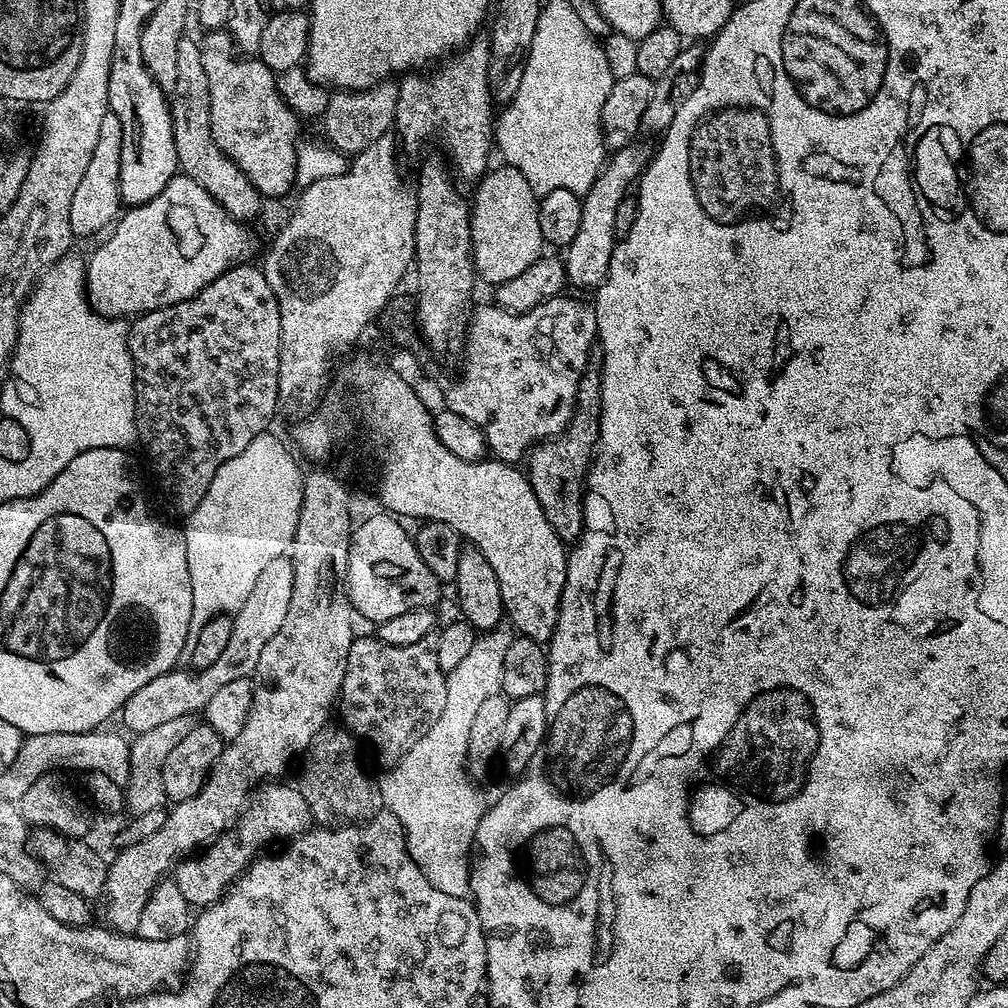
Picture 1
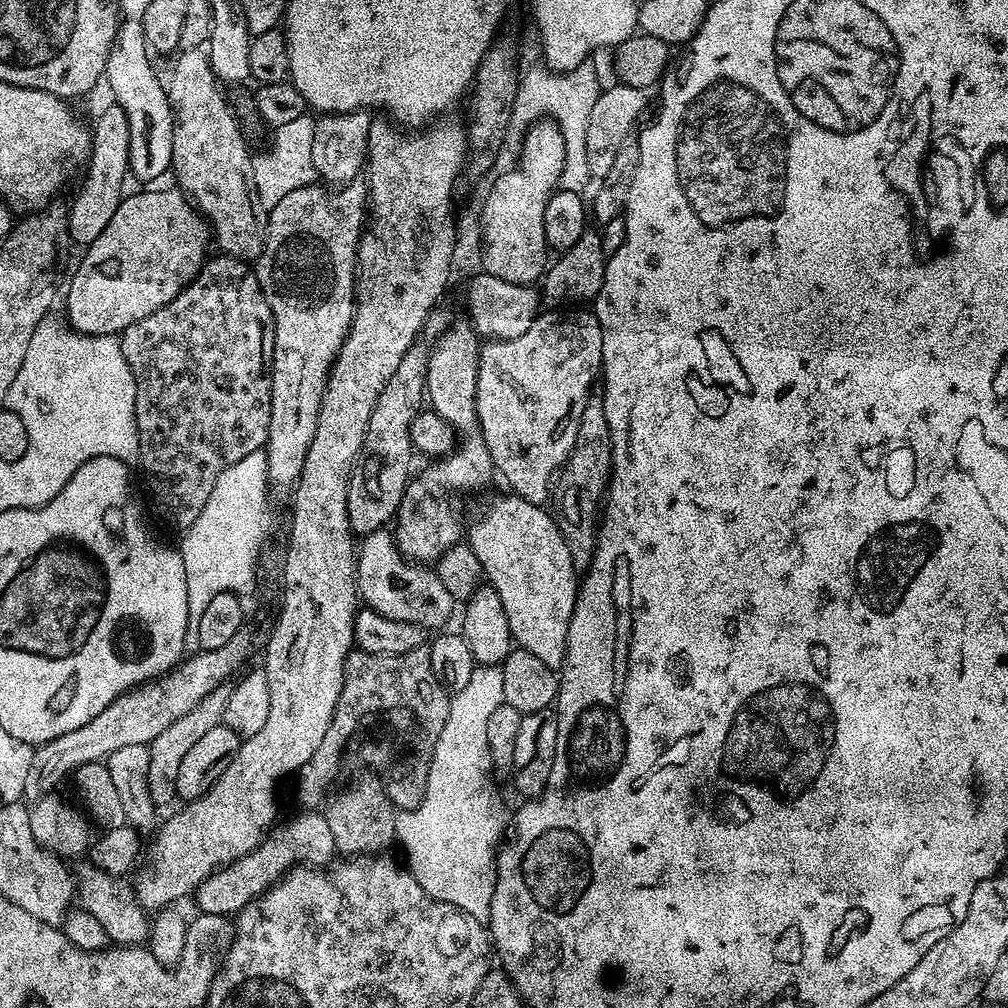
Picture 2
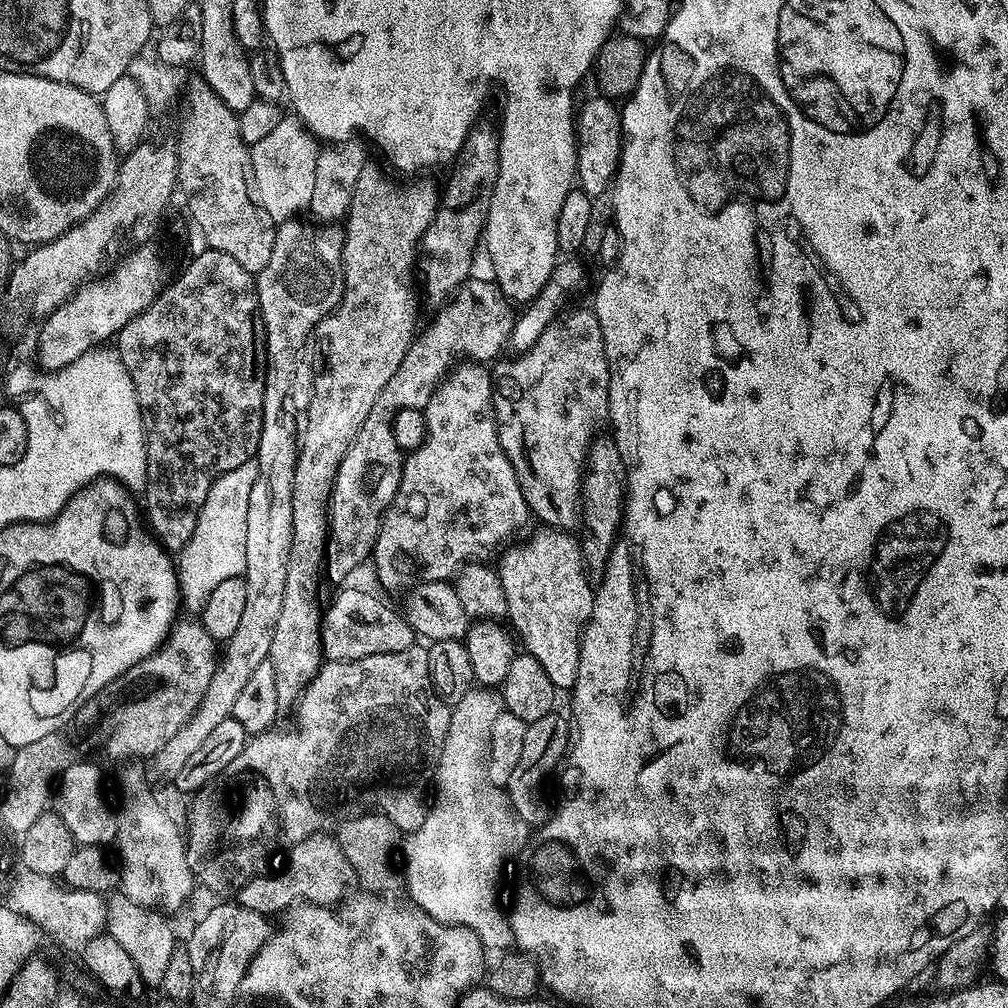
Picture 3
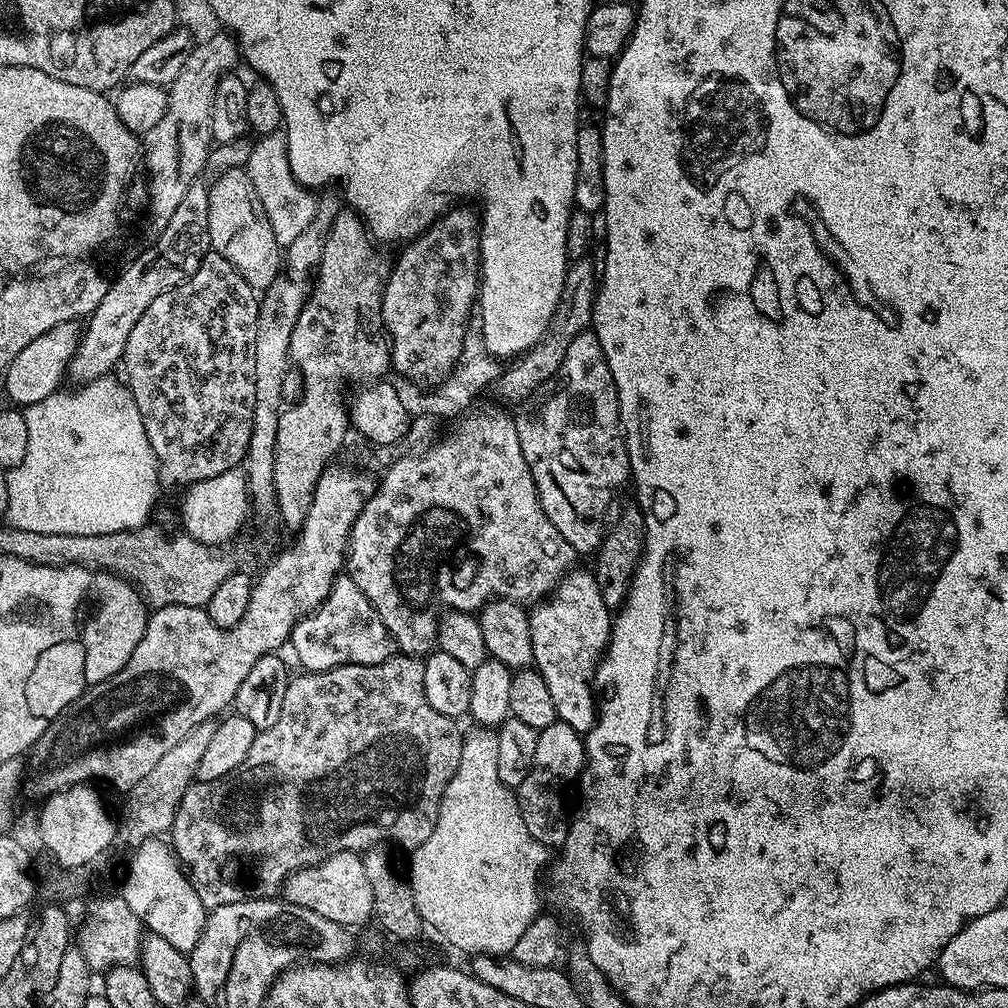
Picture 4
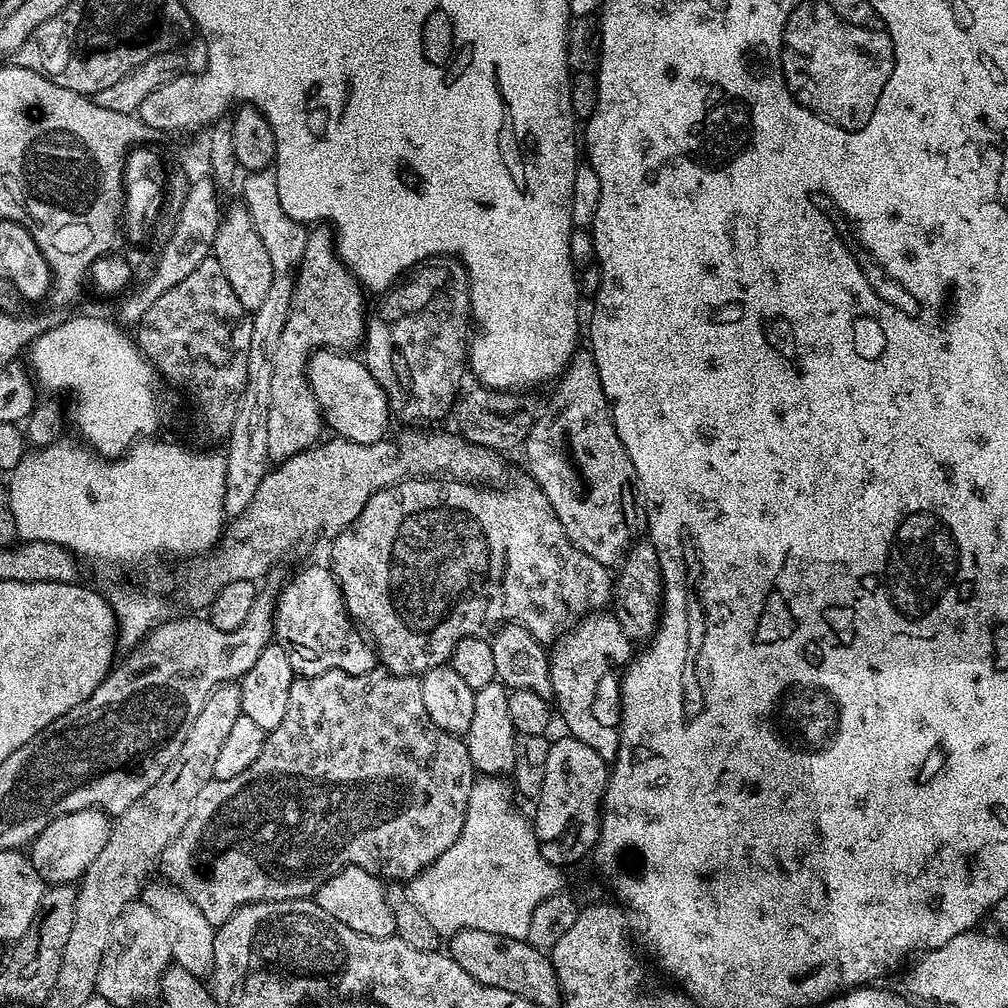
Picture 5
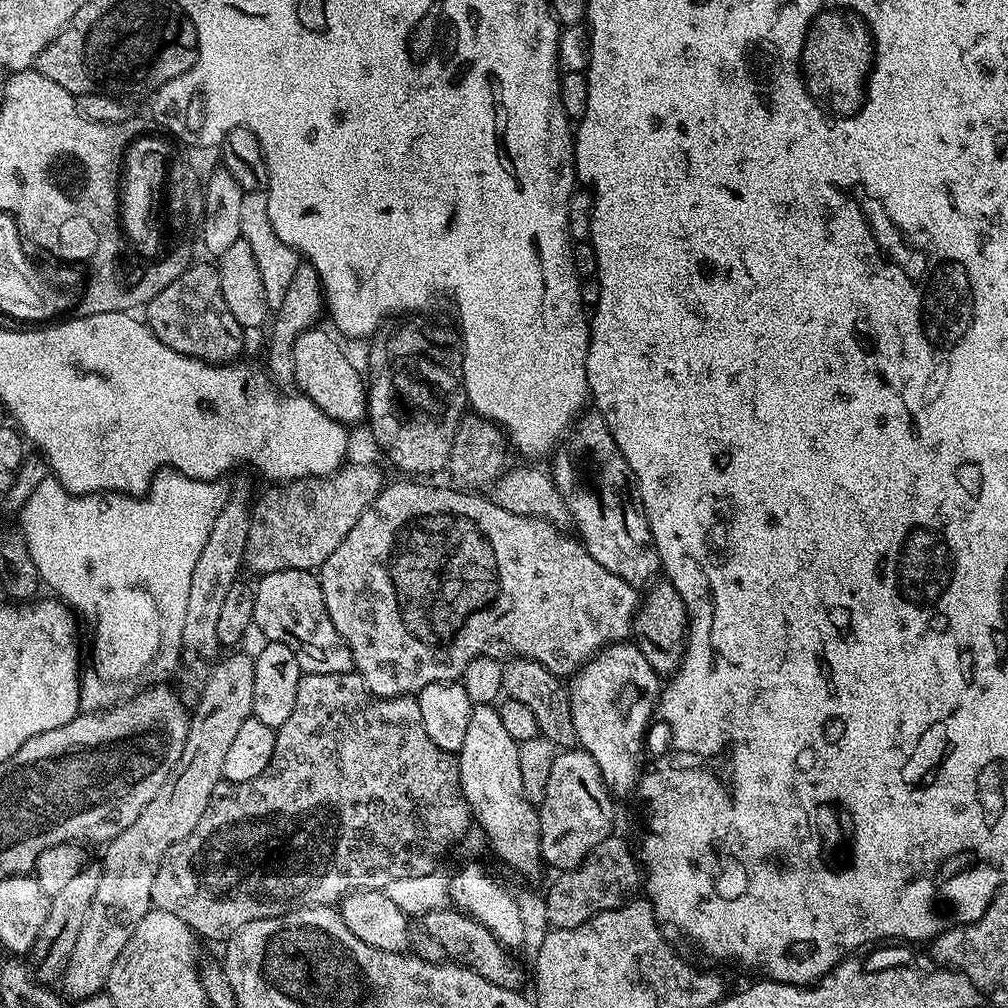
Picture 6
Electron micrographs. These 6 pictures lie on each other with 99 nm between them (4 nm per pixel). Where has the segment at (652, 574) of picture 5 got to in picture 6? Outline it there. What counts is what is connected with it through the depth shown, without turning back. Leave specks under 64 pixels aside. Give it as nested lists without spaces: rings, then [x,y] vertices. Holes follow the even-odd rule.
[[[660,578],[647,585],[632,619],[631,639],[660,677],[671,677],[679,668],[688,639],[688,605],[682,602],[682,594],[678,594],[668,579]]]

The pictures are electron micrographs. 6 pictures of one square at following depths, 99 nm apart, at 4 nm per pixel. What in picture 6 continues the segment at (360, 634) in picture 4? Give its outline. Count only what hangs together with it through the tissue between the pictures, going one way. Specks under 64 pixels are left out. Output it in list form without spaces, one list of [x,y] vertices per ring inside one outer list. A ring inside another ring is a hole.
[[[278,570],[265,572],[254,584],[255,631],[260,631],[265,641],[282,642],[294,650],[301,673],[342,674],[353,671],[350,646],[334,630],[326,602],[322,598],[322,586],[312,572],[302,570]]]

